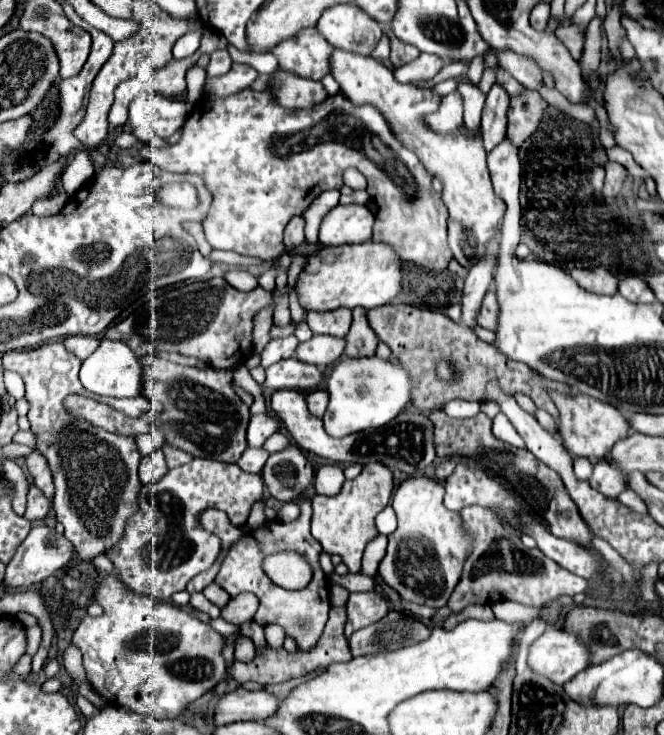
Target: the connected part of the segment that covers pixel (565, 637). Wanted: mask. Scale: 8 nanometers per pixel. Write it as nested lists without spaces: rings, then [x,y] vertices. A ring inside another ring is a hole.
[[[549,626],[529,648],[529,666],[561,686],[589,664],[589,646],[559,626]]]

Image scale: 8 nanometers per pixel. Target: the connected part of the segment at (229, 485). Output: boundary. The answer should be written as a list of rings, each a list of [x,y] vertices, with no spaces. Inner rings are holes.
[[[193,458],[189,464],[169,470],[161,482],[147,484],[139,492],[141,508],[127,522],[125,536],[107,556],[119,570],[119,578],[133,592],[167,600],[171,594],[185,590],[187,582],[215,562],[219,540],[205,532],[197,516],[207,508],[223,510],[233,526],[243,526],[251,506],[263,498],[263,480],[257,474],[243,472],[237,464]],[[161,522],[161,532],[159,532]]]

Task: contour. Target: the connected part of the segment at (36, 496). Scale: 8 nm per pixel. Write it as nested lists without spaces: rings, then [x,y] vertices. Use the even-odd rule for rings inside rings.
[[[29,484],[29,490],[27,490],[27,512],[25,512],[25,518],[27,520],[35,520],[35,518],[45,518],[51,510],[51,502],[45,498],[45,494],[35,486],[35,484]]]

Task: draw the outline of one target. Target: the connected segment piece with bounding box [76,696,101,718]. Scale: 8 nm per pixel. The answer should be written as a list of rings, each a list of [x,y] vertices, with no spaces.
[[[79,696],[76,700],[76,705],[79,706],[79,710],[81,710],[81,714],[85,716],[85,718],[91,718],[91,716],[95,716],[101,708],[97,708],[97,706],[93,706],[87,698],[83,698],[83,696]]]

